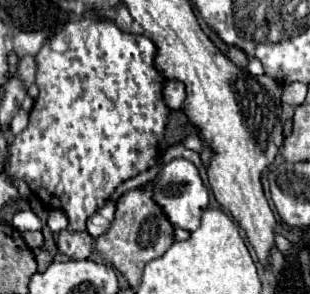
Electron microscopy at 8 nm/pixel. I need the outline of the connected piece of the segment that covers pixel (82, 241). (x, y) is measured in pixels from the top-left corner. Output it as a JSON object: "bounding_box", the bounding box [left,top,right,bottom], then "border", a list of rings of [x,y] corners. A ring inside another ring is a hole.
{"bounding_box":[57,228,93,260],"border":[[[63,228],[59,232],[57,246],[69,258],[85,260],[85,258],[89,258],[89,254],[93,250],[93,238],[87,232],[73,232],[69,228]]]}

